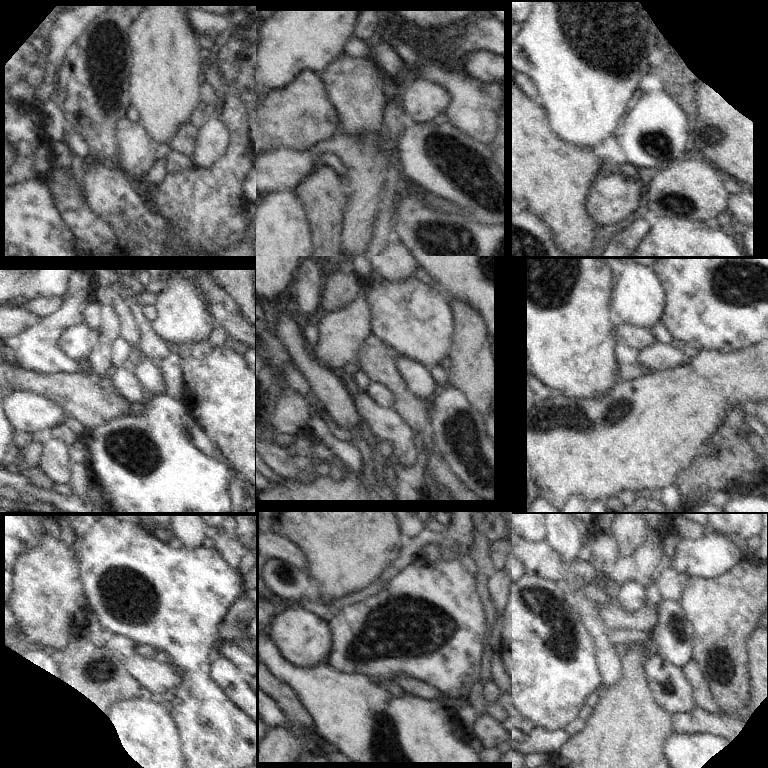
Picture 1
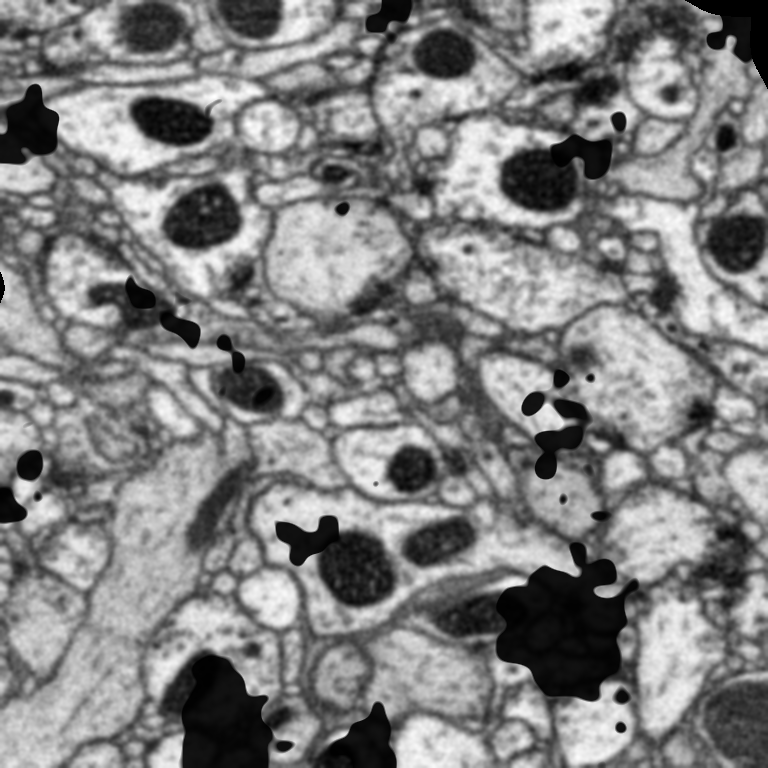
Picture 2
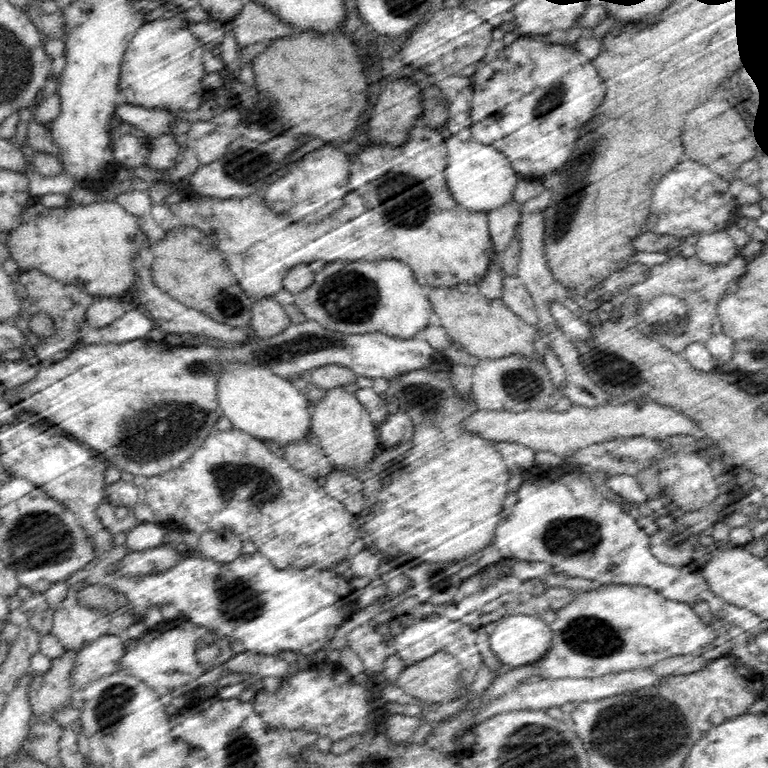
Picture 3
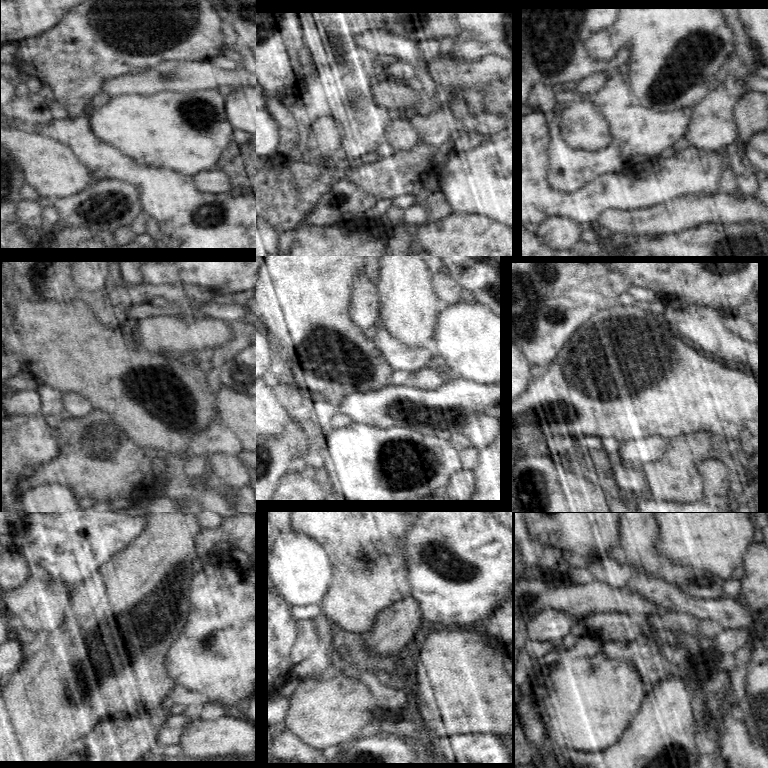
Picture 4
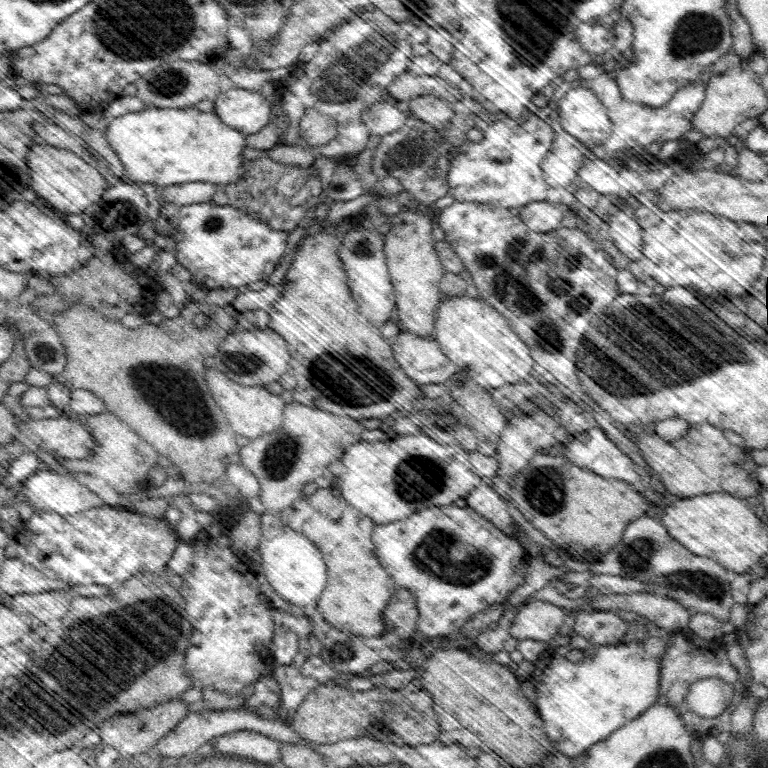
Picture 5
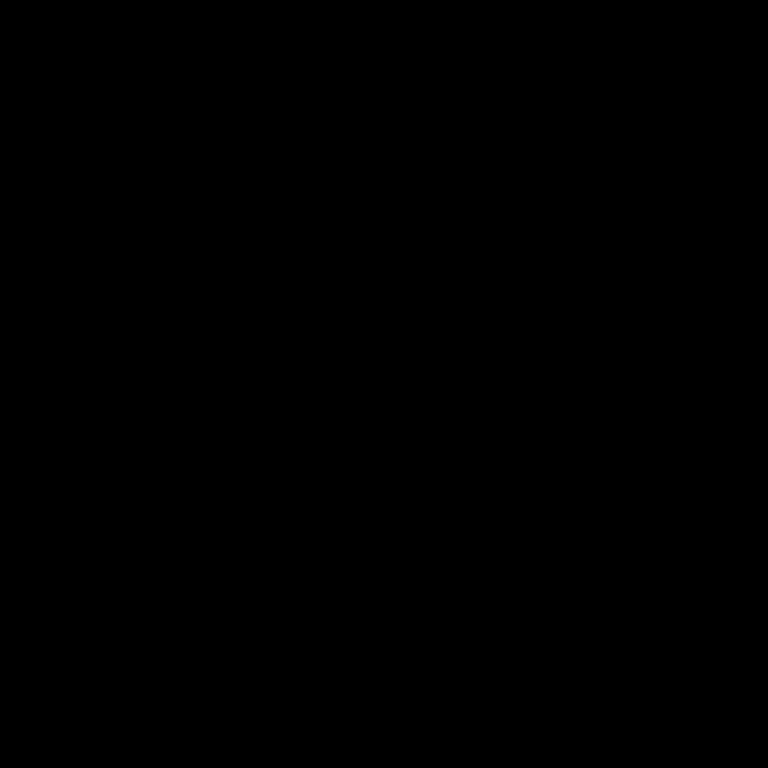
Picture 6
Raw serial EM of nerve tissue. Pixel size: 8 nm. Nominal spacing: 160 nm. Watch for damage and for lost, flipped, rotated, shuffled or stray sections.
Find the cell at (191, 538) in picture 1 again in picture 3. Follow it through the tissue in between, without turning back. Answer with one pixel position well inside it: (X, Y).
(362, 639)

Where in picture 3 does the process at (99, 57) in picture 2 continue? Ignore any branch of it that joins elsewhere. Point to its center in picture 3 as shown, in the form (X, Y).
(636, 732)

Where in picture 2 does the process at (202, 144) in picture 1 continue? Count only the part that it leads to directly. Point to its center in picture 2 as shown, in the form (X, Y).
(669, 460)

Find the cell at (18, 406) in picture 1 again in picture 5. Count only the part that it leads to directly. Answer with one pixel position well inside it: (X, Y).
(733, 95)

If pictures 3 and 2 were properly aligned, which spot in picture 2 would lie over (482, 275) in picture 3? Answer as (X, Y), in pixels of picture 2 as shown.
(281, 488)

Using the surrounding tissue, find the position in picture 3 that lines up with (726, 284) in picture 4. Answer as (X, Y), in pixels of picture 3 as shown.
(37, 508)

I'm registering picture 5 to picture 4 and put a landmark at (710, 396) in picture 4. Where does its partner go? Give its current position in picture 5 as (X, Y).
(721, 389)

